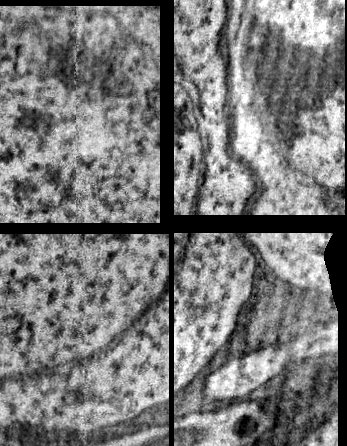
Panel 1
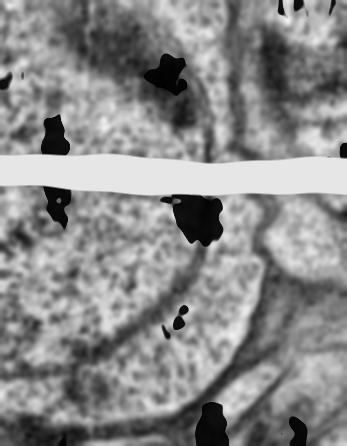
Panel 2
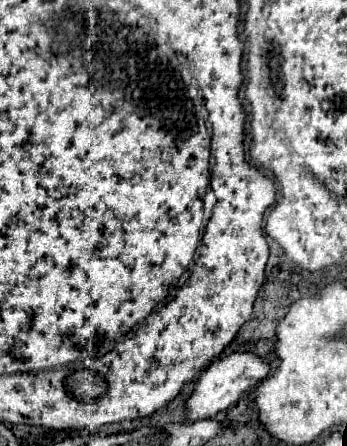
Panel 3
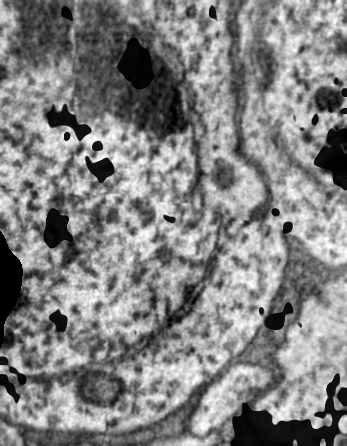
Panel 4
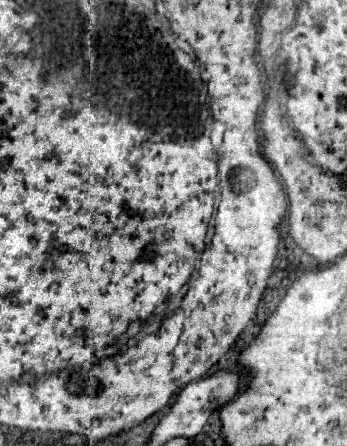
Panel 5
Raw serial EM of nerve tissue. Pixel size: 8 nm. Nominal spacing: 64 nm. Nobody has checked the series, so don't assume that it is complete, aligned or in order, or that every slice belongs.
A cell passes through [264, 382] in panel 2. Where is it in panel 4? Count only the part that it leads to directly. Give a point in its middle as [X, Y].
[224, 399]

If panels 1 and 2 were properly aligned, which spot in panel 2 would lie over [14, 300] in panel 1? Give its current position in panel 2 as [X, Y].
[19, 300]

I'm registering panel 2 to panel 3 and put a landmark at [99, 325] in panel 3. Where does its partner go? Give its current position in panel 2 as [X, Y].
[99, 328]

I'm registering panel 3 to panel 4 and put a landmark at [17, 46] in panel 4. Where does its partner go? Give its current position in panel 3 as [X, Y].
[33, 49]

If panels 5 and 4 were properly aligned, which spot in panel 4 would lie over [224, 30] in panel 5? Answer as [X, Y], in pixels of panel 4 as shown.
[208, 27]

